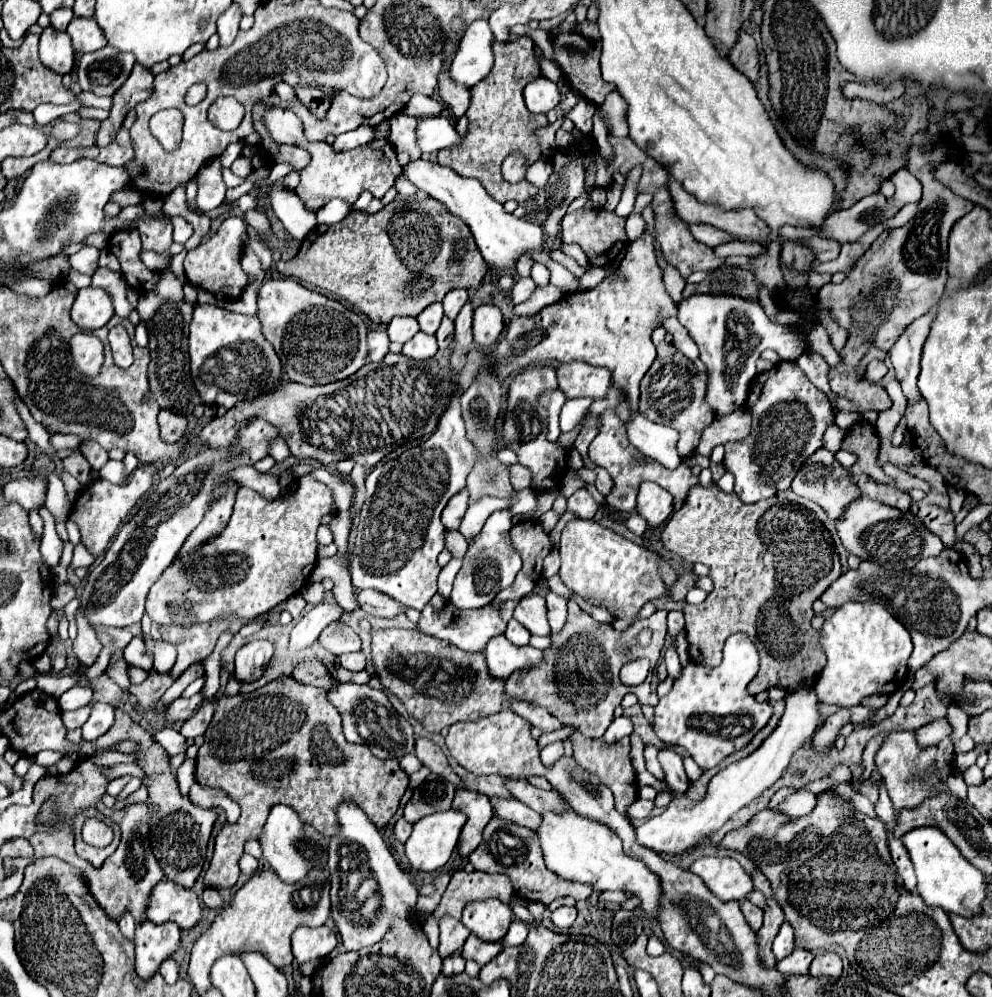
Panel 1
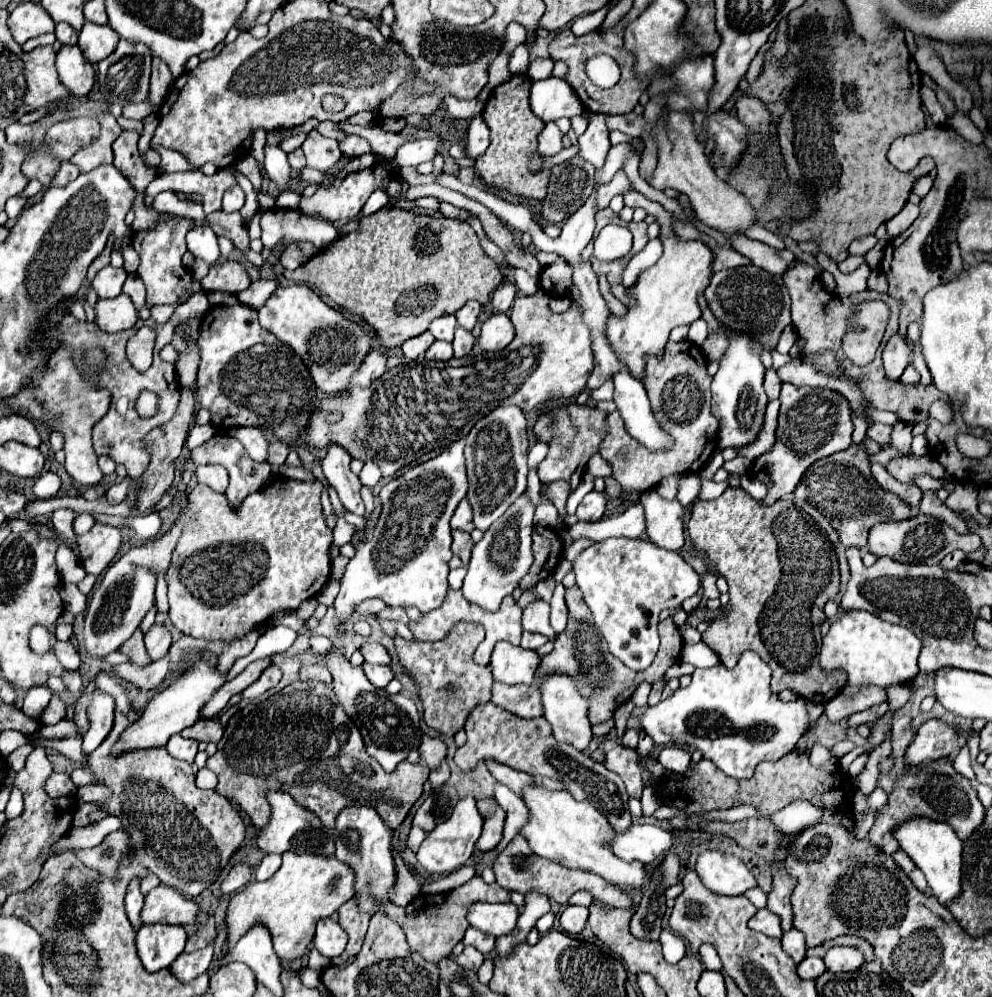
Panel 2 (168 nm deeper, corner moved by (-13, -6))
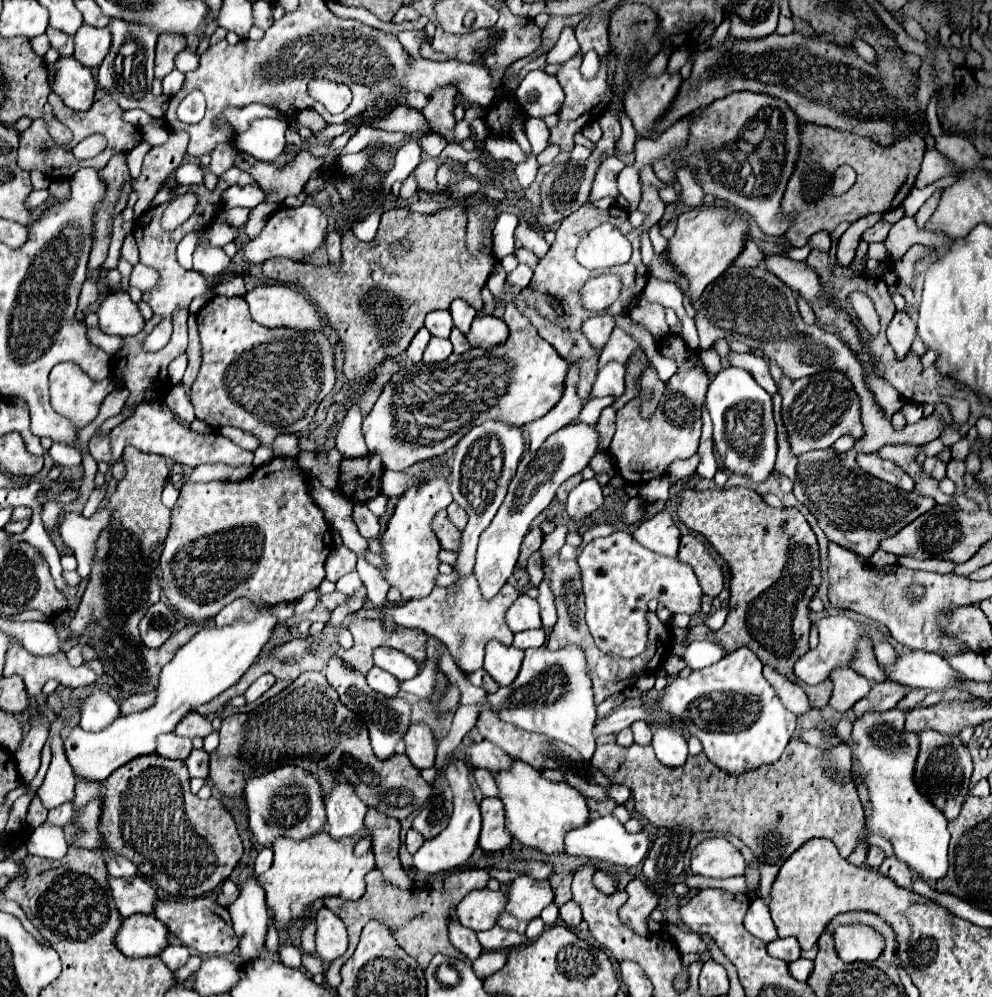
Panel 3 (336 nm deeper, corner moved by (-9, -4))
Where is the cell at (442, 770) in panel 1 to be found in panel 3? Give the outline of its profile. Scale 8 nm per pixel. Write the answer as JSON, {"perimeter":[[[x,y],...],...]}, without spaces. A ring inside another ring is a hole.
{"perimeter":[[[412,722],[404,736],[406,742],[406,756],[416,768],[430,768],[434,766],[436,758],[436,740],[428,724]]]}

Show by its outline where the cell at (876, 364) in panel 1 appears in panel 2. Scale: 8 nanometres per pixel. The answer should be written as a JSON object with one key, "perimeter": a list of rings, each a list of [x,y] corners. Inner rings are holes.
{"perimeter":[[[894,334],[886,348],[884,348],[884,370],[886,370],[886,378],[898,380],[904,372],[904,368],[908,366],[908,346],[906,346],[906,338],[900,338],[898,334]]]}

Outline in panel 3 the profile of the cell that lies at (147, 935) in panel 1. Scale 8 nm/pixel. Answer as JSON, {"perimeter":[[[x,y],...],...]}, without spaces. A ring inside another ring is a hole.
{"perimeter":[[[134,914],[122,920],[114,946],[128,958],[158,956],[168,946],[168,928],[152,914]]]}

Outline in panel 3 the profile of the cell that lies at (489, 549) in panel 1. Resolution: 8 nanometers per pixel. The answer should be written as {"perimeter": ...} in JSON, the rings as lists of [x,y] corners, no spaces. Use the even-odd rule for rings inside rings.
{"perimeter":[[[578,422],[550,434],[536,452],[524,454],[518,464],[518,472],[510,482],[504,504],[500,506],[492,524],[482,532],[478,542],[474,576],[478,578],[482,596],[486,596],[486,600],[490,600],[510,578],[520,554],[522,538],[530,530],[532,520],[554,500],[558,486],[570,476],[582,472],[598,452],[602,452],[598,448],[598,432],[592,426]]]}

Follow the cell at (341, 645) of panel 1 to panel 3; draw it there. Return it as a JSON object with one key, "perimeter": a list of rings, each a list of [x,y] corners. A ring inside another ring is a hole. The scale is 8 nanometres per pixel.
{"perimeter":[[[376,648],[374,664],[384,668],[386,672],[394,674],[398,680],[410,680],[418,674],[416,662],[410,656],[398,652],[398,650],[392,650],[392,648]]]}

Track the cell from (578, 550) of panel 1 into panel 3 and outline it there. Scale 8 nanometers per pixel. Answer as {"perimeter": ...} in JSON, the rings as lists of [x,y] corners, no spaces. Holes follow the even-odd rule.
{"perimeter":[[[614,532],[606,538],[596,538],[590,544],[586,544],[582,554],[578,556],[578,566],[582,570],[582,584],[584,584],[584,596],[586,596],[586,622],[596,646],[606,654],[634,658],[644,652],[646,630],[648,630],[646,612],[648,612],[648,602],[652,598],[666,604],[666,608],[670,608],[672,614],[682,612],[692,616],[700,610],[702,588],[692,568],[688,564],[682,564],[678,558],[668,558],[668,556],[660,556],[656,552],[646,550],[628,532]]]}

